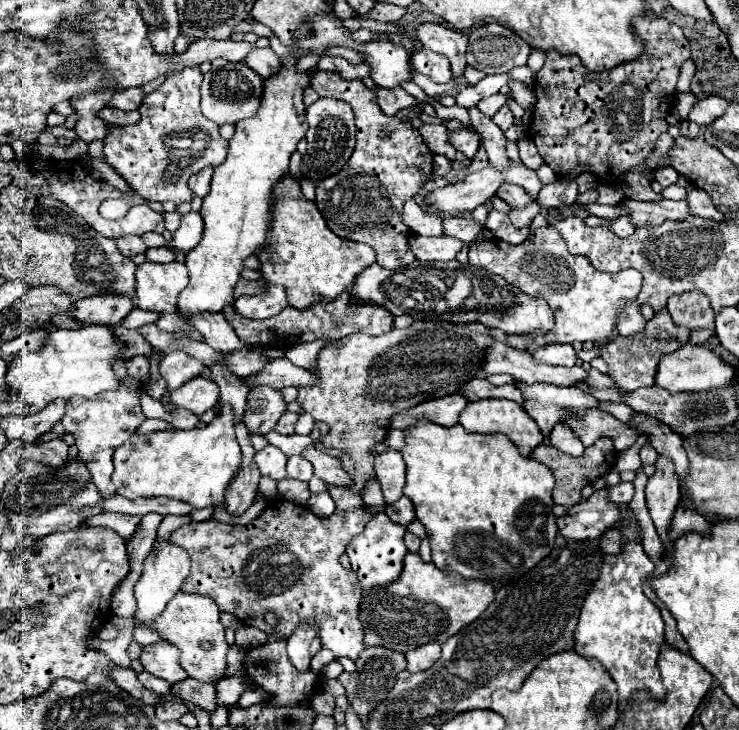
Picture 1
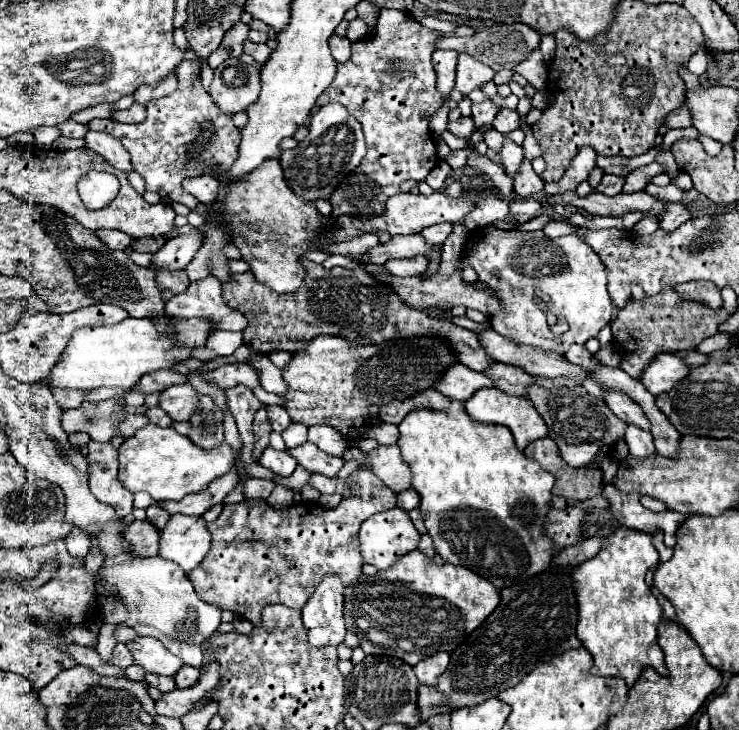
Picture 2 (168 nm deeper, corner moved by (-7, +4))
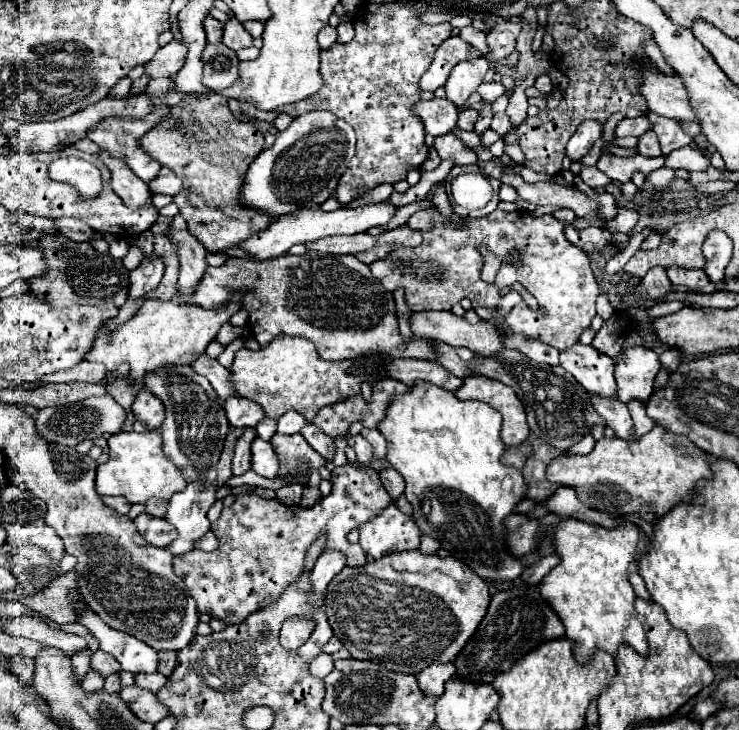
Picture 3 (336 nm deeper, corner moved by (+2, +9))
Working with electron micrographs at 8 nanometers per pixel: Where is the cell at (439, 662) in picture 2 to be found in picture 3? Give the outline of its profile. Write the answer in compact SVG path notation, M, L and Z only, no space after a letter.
M432 664L424 668L416 678L418 686L426 696L442 696L444 694L444 684L446 680L456 672L454 664Z

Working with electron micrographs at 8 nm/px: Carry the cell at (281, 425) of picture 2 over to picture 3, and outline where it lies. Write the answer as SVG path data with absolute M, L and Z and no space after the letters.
M230 396L224 400L224 410L228 416L230 426L234 428L244 428L244 426L256 426L264 418L264 410L246 398Z

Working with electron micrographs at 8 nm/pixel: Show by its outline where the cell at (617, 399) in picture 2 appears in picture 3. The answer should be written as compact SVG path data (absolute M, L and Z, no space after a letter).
M576 342L574 346L560 352L560 366L570 372L588 392L616 398L614 360L598 352L594 346L584 346Z

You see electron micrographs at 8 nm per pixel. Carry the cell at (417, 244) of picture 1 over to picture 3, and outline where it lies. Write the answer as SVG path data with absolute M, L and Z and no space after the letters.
M368 232L354 234L354 236L330 236L320 238L318 242L306 242L304 246L314 252L326 252L326 254L358 254L362 250L370 250L374 246L376 238Z

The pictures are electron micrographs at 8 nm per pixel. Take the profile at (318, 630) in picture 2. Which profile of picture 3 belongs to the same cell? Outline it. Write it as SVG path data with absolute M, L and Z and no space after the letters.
M324 550L320 558L316 560L316 566L310 574L312 580L312 594L310 594L310 604L314 608L322 606L322 598L326 592L326 586L330 580L346 566L346 556L342 556L340 550Z

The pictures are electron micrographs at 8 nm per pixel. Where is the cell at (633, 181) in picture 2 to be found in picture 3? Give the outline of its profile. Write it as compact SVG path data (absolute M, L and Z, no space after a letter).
M686 146L686 148L680 148L680 150L672 152L670 156L666 156L666 166L684 168L688 172L704 172L710 166L710 158L706 154L702 154L700 150Z

